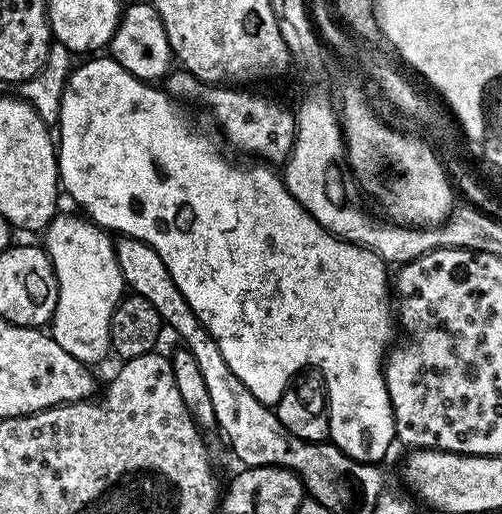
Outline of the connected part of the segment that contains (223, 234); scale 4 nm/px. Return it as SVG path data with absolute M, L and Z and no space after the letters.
M94 55L86 61L82 66L75 68L70 73L66 81L66 89L63 91L62 102L60 103L59 119L56 124L56 152L58 154L58 179L61 188L79 205L81 212L85 214L89 220L93 221L99 229L105 229L114 235L123 237L131 237L132 239L140 239L144 243L148 243L156 251L156 255L160 255L160 259L164 259L164 267L168 267L168 271L172 275L172 279L176 279L176 287L180 287L180 291L184 295L184 299L188 299L188 307L192 307L192 311L196 311L196 315L200 319L200 323L204 323L206 330L212 335L212 339L216 339L216 343L220 347L220 355L224 355L224 359L228 359L228 367L232 367L232 371L244 383L244 387L248 387L248 391L252 391L252 395L256 395L256 399L260 399L260 403L271 407L277 406L278 401L285 395L287 386L290 385L292 379L296 378L303 371L317 371L322 380L325 382L325 394L328 398L329 428L332 430L332 444L340 451L344 451L344 455L348 455L352 459L363 463L378 463L383 459L382 456L390 449L390 444L395 444L394 436L394 416L392 415L392 403L388 399L388 387L386 386L386 374L384 372L384 362L388 356L388 350L391 348L392 342L395 340L396 317L392 312L392 277L388 270L387 262L380 259L380 255L373 253L371 249L366 249L363 245L353 245L350 241L341 241L335 233L330 233L322 224L319 223L307 209L297 201L294 196L286 189L285 180L281 176L278 177L273 173L271 166L266 163L254 163L258 165L237 165L234 161L229 161L222 154L223 146L220 144L219 138L213 137L210 133L201 133L196 126L190 122L190 117L181 109L183 106L179 104L175 98L166 92L165 88L159 87L154 83L141 81L136 75L132 75L128 71L124 71L124 67L120 67L120 63L116 63L114 58L109 55Z

